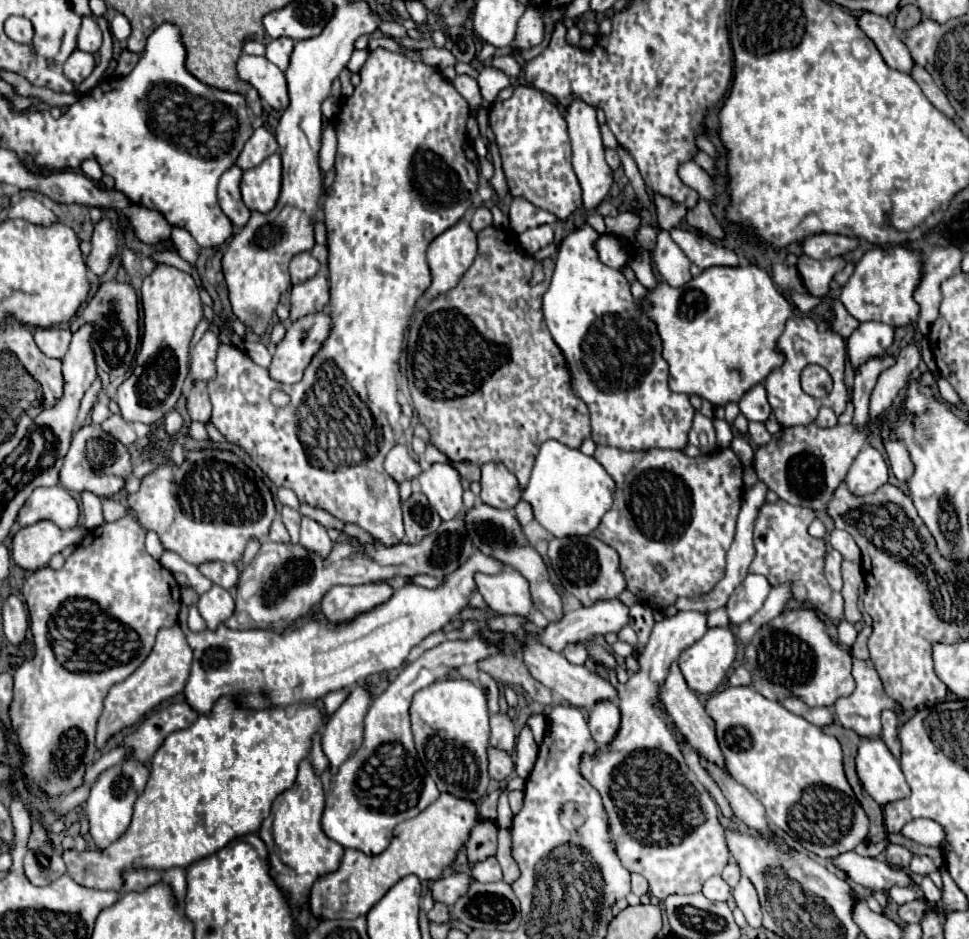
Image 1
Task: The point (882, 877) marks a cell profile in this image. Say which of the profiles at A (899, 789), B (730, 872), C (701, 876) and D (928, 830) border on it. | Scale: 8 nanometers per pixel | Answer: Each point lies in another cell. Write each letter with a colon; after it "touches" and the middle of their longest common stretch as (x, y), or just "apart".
A: apart
B: apart
C: apart
D: apart

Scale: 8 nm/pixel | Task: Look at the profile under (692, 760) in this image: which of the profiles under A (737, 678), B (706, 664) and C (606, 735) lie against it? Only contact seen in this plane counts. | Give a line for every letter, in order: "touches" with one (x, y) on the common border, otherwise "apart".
A: apart
B: apart
C: apart

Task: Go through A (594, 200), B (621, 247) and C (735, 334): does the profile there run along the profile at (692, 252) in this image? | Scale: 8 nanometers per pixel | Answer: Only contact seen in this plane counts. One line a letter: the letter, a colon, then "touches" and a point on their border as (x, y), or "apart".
A: apart
B: apart
C: touches (717, 265)

